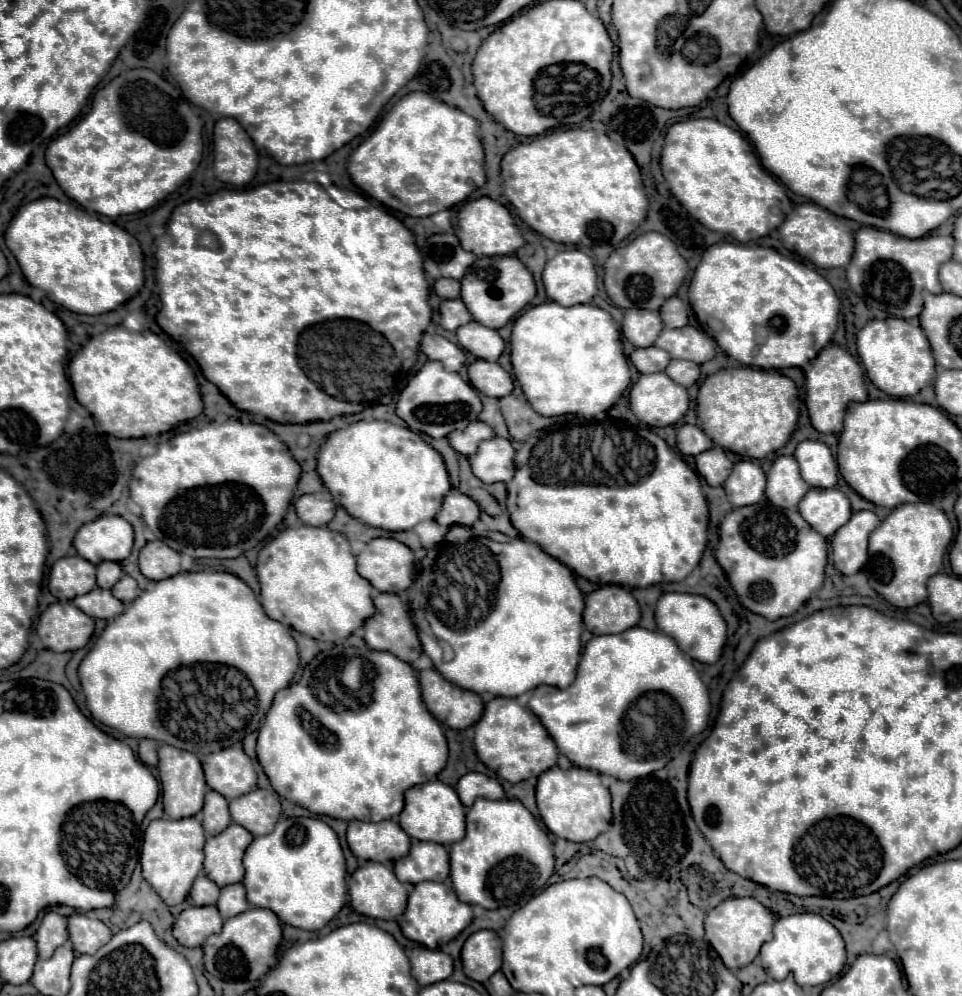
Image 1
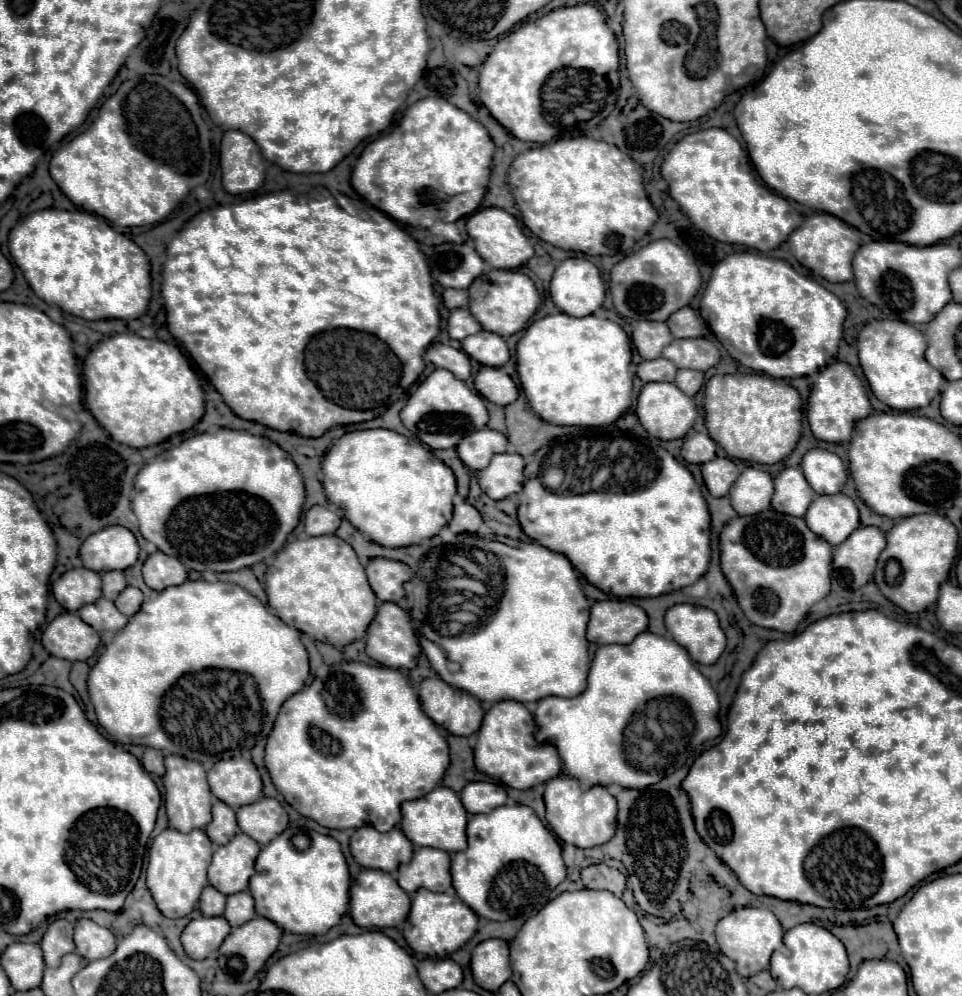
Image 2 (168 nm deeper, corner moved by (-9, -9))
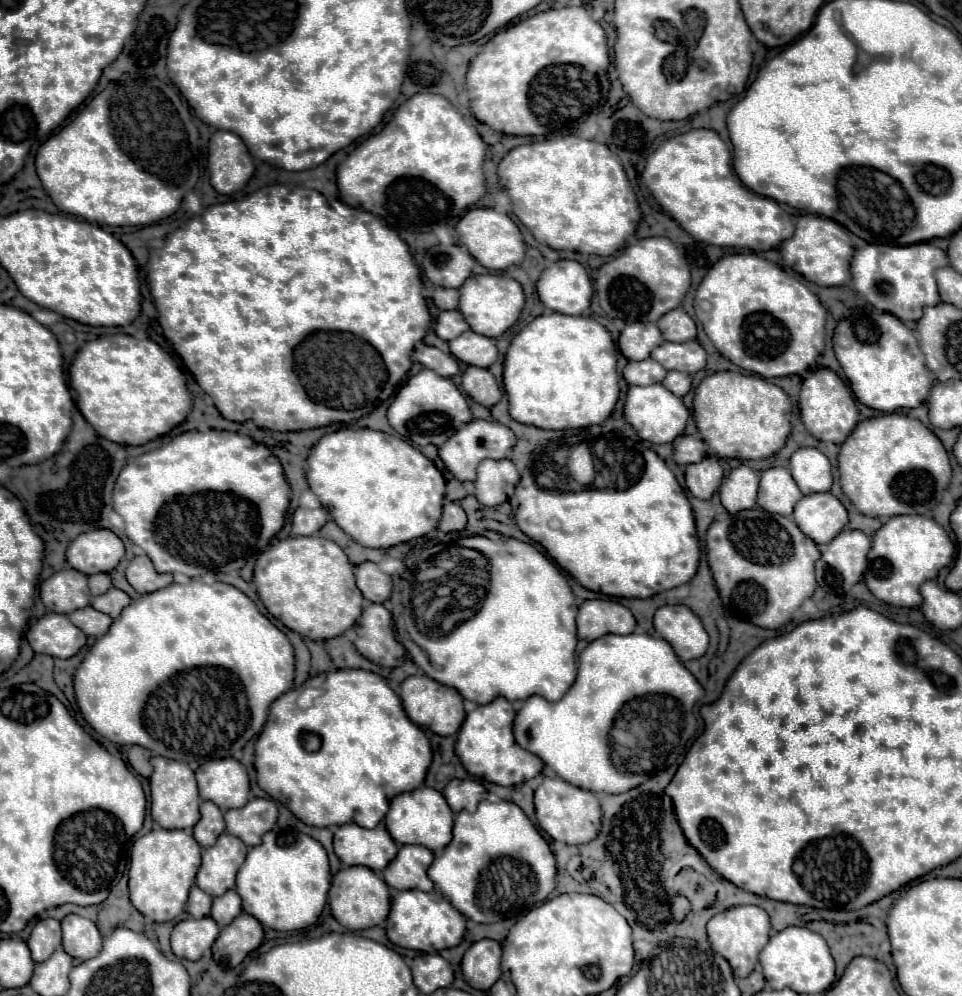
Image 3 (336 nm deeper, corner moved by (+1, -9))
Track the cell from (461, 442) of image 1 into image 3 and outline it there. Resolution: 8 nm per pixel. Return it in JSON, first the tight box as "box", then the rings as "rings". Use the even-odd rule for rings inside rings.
{"box":[439,420,517,482],"rings":[[[471,420],[469,424],[465,424],[459,432],[455,432],[441,448],[439,448],[439,458],[443,460],[443,464],[447,466],[447,470],[461,482],[473,482],[475,480],[475,468],[481,460],[485,458],[493,458],[493,460],[501,460],[507,456],[507,452],[513,448],[513,444],[517,442],[515,434],[499,424],[499,422],[487,422],[487,420]]]}

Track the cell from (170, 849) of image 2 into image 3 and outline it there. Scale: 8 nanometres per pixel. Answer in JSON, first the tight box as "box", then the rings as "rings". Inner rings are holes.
{"box":[129,828,201,922],"rings":[[[155,828],[135,840],[129,866],[129,892],[133,906],[153,922],[169,922],[183,912],[197,868],[201,866],[201,846],[189,830]]]}

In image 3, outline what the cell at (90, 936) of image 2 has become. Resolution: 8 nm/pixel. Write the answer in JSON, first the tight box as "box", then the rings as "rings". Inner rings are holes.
{"box":[61,914,101,960],"rings":[[[69,914],[61,920],[63,926],[63,950],[79,960],[89,960],[101,950],[101,934],[97,926],[77,914]]]}

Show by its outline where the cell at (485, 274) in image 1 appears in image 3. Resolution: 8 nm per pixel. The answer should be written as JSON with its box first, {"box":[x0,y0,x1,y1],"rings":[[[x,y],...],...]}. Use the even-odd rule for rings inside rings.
{"box":[459,274,525,338],"rings":[[[501,274],[471,276],[469,280],[465,280],[465,284],[459,288],[459,292],[461,292],[459,310],[465,316],[467,324],[471,326],[473,332],[489,336],[489,338],[497,338],[505,330],[509,330],[515,324],[515,320],[519,318],[523,304],[525,304],[521,284],[515,282],[513,278],[501,276]]]}

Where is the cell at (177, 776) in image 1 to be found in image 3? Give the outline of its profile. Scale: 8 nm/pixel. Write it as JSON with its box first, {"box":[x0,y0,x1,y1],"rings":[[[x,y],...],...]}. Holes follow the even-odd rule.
{"box":[149,756,201,828],"rings":[[[155,756],[151,760],[153,764],[153,776],[149,778],[151,782],[151,816],[161,828],[193,828],[197,820],[201,818],[199,814],[199,792],[197,792],[197,782],[193,770],[179,760],[165,760],[163,756]]]}

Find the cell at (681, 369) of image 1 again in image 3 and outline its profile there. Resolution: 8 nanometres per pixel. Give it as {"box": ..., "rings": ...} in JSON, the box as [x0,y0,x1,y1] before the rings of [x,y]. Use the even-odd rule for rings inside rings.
{"box":[663,372,691,396],"rings":[[[667,372],[663,386],[669,388],[675,396],[685,396],[691,390],[691,376],[685,372]]]}

